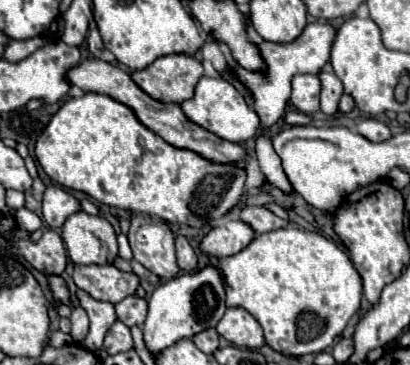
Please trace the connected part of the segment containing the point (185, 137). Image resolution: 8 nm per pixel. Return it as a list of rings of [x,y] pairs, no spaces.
[[[94,59],[94,61],[82,61],[80,65],[76,65],[74,69],[70,69],[68,73],[68,79],[72,85],[84,89],[84,91],[94,91],[94,93],[104,93],[124,105],[128,105],[130,109],[134,109],[136,117],[148,127],[152,129],[154,133],[158,133],[164,141],[168,141],[170,145],[174,147],[180,147],[180,149],[190,149],[190,151],[196,151],[200,153],[202,157],[210,159],[210,161],[218,161],[218,163],[236,163],[236,165],[242,165],[246,167],[246,161],[244,161],[244,149],[238,145],[238,143],[230,143],[230,141],[224,141],[220,139],[218,135],[202,129],[200,125],[192,123],[190,119],[186,119],[186,115],[182,113],[180,105],[176,103],[164,103],[164,101],[158,101],[158,99],[152,99],[148,93],[144,93],[132,79],[128,73],[124,73],[122,69],[118,69],[116,65],[112,63],[106,63],[106,61],[100,61],[100,59]]]

